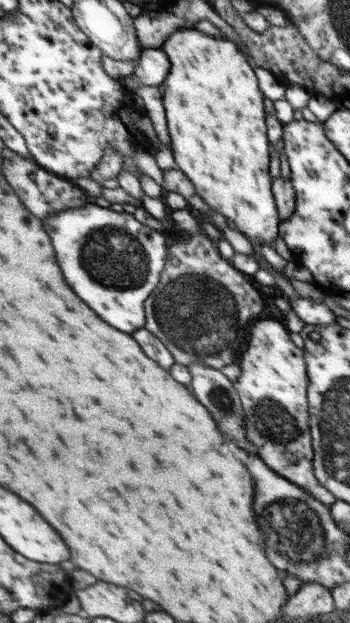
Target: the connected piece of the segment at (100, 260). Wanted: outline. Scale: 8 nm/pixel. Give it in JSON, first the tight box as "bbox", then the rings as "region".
{"bbox":[41,202,169,333],"region":[[[93,202],[85,206],[71,208],[51,214],[41,219],[47,223],[47,231],[51,231],[51,239],[55,239],[55,247],[59,247],[59,263],[63,263],[63,271],[67,271],[67,283],[79,291],[79,299],[91,303],[111,327],[119,327],[119,331],[133,333],[146,325],[146,302],[161,281],[162,271],[169,261],[165,235],[155,228],[147,227],[142,221],[135,219],[127,212],[115,213],[112,207],[104,208]]]}

